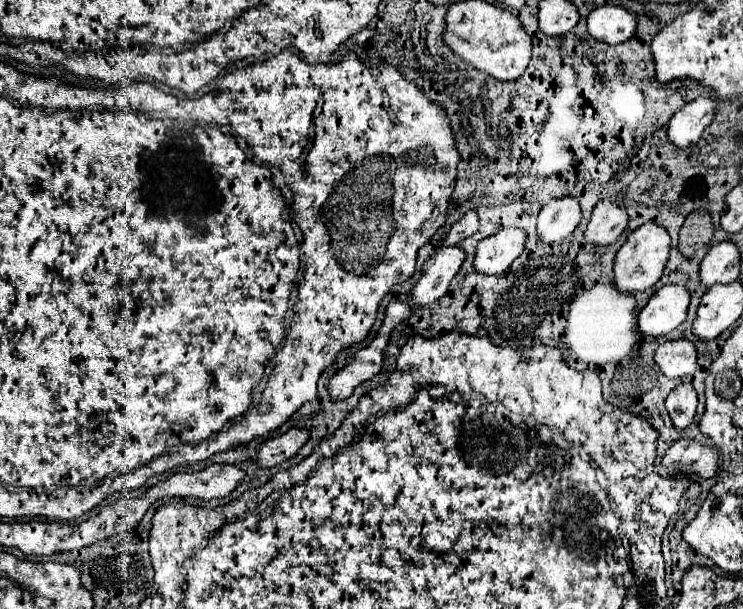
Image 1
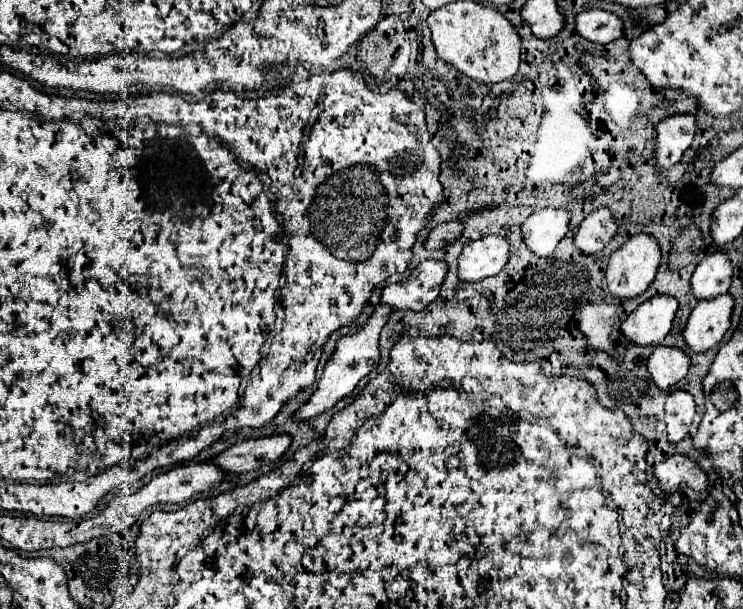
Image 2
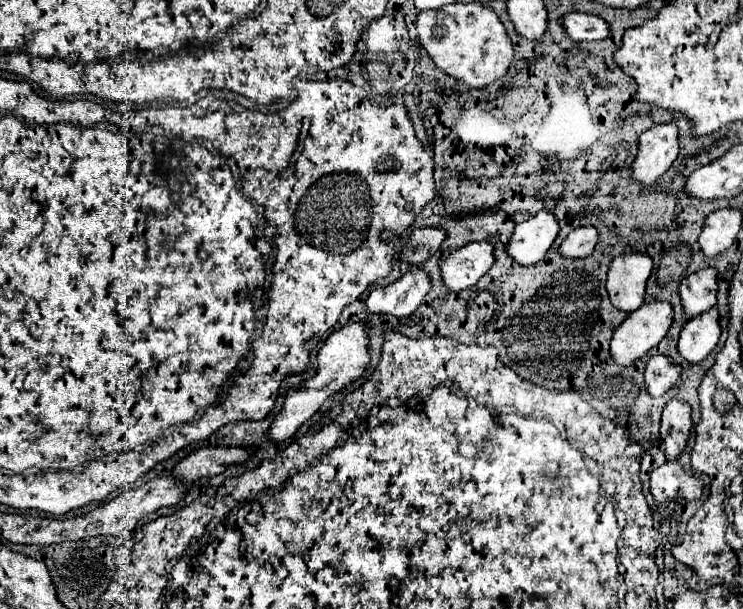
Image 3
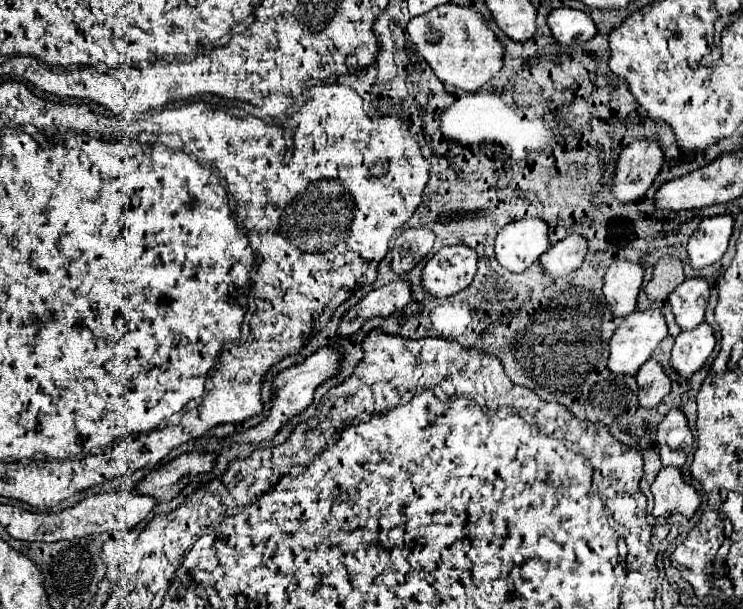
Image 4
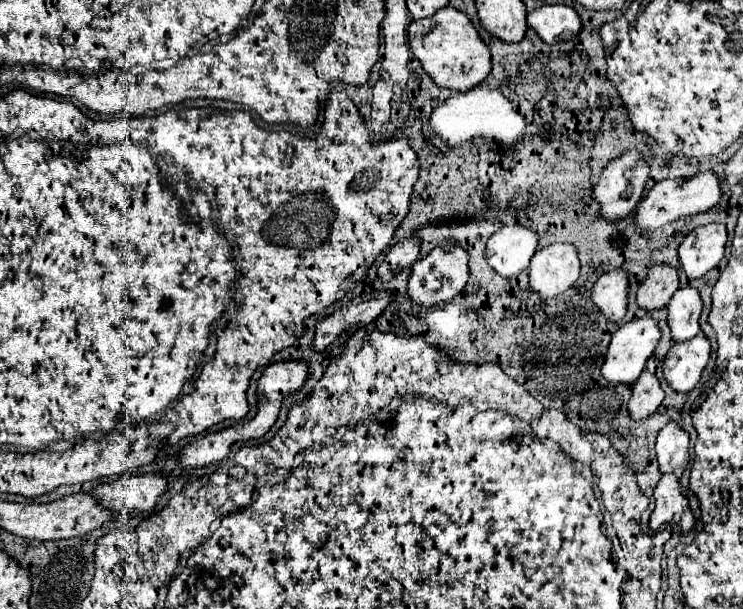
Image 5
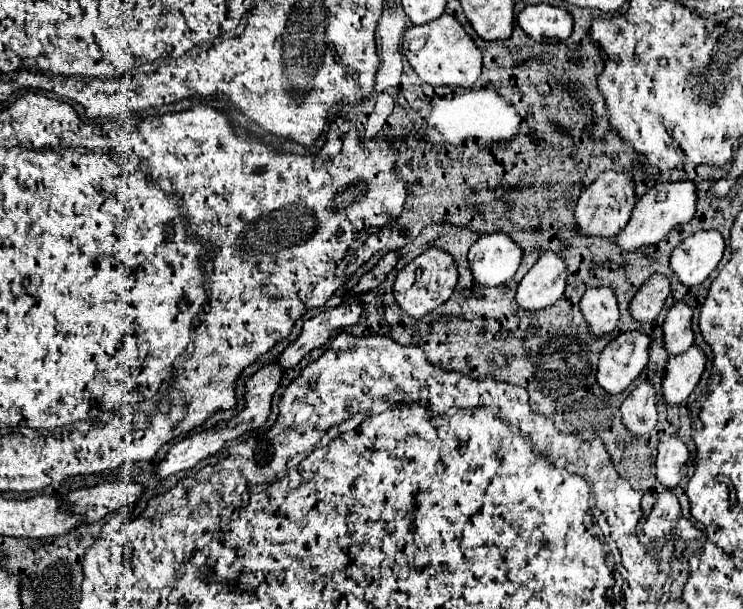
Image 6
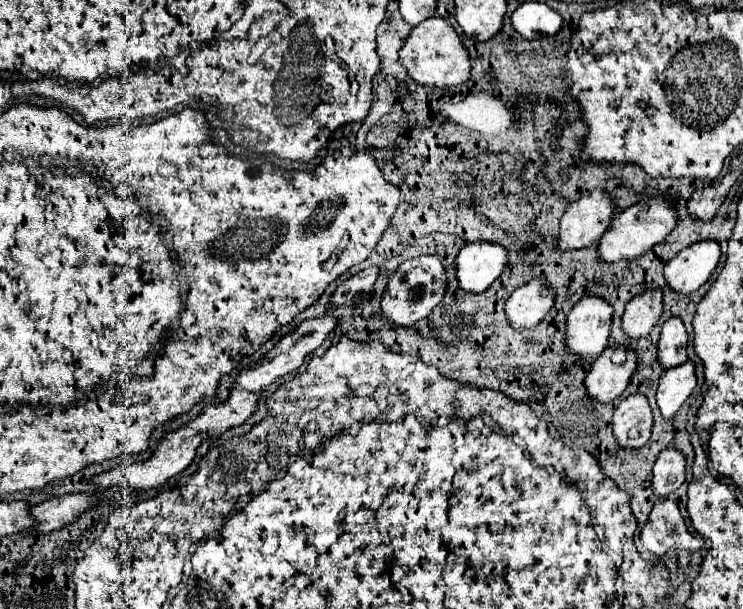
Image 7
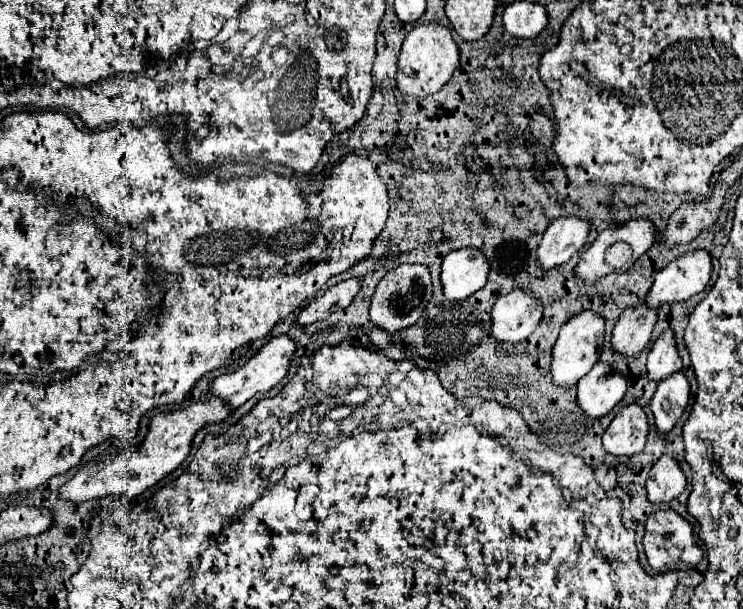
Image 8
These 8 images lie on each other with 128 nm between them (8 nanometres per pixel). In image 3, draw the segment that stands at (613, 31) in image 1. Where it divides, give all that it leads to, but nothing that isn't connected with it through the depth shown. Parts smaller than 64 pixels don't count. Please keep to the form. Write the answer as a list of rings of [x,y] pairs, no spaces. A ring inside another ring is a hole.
[[[570,12],[562,18],[562,26],[566,34],[574,42],[584,42],[584,40],[604,40],[610,36],[608,24],[594,16],[594,14],[584,14],[584,12]]]

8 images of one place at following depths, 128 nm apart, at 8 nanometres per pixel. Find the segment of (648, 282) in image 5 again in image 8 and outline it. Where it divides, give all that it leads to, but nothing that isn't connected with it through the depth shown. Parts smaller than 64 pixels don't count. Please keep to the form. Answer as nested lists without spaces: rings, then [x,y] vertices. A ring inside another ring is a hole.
[[[640,304],[632,310],[626,310],[612,332],[612,348],[622,356],[640,354],[650,342],[652,328],[656,324],[656,310],[648,310],[648,306]]]

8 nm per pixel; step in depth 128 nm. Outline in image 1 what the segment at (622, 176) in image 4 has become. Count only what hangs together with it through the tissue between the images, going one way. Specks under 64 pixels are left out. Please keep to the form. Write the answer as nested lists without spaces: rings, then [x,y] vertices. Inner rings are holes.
[[[700,96],[680,108],[668,122],[668,138],[674,148],[686,150],[696,144],[704,128],[714,120],[714,102],[708,96]]]

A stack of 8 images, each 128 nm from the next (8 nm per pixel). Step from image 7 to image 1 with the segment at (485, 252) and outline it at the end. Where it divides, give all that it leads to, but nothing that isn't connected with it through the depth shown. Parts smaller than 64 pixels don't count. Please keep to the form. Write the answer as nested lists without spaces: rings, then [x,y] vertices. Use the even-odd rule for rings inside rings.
[[[556,198],[550,200],[538,214],[538,238],[544,244],[556,244],[562,242],[572,234],[572,230],[578,226],[582,214],[576,198]]]

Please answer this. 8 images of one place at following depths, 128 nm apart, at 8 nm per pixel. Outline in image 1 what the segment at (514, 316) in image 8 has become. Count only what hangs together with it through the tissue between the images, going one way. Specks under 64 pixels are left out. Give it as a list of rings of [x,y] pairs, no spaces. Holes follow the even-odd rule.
[[[602,200],[596,204],[590,216],[584,238],[594,246],[608,246],[618,240],[618,236],[626,230],[626,224],[628,224],[626,210],[614,204],[612,200]]]

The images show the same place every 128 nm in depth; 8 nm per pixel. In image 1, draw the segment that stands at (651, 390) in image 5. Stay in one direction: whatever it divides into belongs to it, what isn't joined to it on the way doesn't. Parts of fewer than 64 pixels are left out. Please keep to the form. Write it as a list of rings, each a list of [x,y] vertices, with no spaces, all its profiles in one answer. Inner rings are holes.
[[[686,338],[664,342],[656,350],[654,362],[668,378],[690,378],[696,370],[696,348]]]

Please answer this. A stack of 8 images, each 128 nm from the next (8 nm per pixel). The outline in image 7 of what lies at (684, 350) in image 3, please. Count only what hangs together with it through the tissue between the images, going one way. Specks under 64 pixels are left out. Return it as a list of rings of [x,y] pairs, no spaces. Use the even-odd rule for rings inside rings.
[[[684,362],[672,370],[664,370],[656,392],[656,402],[666,420],[674,418],[674,414],[692,394],[694,386],[696,386],[696,376],[692,362]]]

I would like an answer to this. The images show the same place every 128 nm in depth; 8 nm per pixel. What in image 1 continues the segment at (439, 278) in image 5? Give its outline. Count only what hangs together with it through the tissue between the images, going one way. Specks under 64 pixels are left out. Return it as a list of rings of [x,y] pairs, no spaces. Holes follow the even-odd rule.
[[[506,228],[494,236],[486,236],[476,246],[474,270],[480,274],[502,274],[524,250],[526,232],[520,228]]]

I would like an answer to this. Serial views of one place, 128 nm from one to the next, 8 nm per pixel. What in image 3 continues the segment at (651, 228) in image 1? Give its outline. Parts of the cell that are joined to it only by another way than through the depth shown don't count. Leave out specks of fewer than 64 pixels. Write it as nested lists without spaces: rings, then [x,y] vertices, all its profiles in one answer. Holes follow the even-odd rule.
[[[620,254],[610,262],[606,290],[612,306],[624,312],[634,312],[644,302],[646,280],[652,272],[648,254]]]

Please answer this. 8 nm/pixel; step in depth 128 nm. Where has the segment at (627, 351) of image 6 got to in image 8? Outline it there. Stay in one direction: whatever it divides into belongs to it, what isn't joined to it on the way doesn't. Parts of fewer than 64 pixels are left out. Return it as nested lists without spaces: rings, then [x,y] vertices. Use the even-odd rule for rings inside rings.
[[[604,362],[596,366],[578,382],[578,406],[588,418],[602,418],[614,410],[626,392],[626,380]]]

